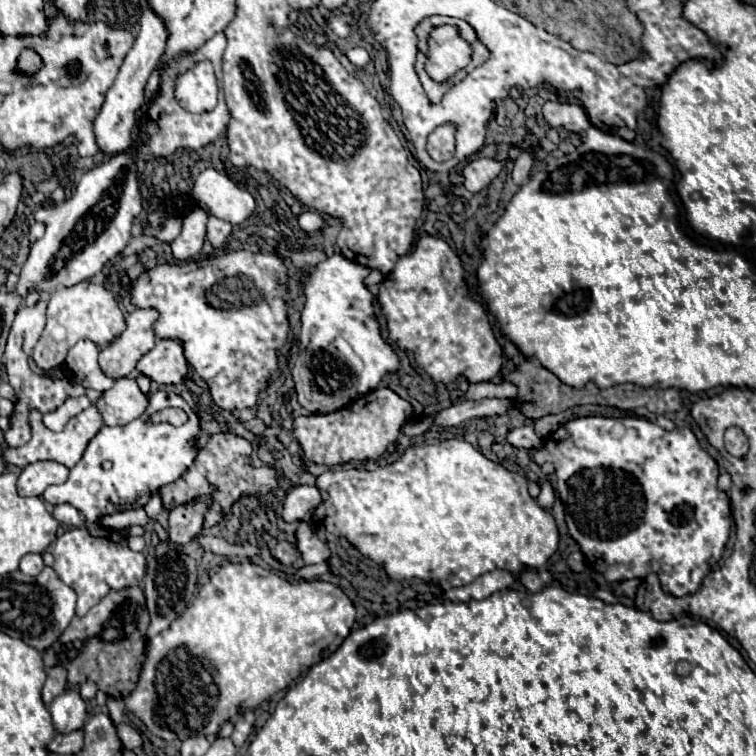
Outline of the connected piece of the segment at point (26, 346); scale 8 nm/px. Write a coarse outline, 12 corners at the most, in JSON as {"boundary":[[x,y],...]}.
{"boundary":[[45,299],[19,307],[5,369],[15,391],[7,447],[31,439],[29,413],[101,392],[69,377],[35,373],[27,361],[45,329]]}

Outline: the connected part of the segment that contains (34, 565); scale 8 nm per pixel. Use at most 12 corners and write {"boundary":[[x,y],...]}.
{"boundary":[[25,555],[19,563],[25,575],[35,577],[41,573],[41,555]]}

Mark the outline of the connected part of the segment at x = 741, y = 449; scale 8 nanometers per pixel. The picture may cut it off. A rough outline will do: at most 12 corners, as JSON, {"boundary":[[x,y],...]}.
{"boundary":[[737,427],[725,431],[725,449],[733,457],[745,457],[749,441]]}

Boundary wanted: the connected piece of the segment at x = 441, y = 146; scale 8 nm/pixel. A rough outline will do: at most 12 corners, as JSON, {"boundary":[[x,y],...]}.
{"boundary":[[445,124],[429,135],[427,149],[435,161],[453,157],[455,130]]}

